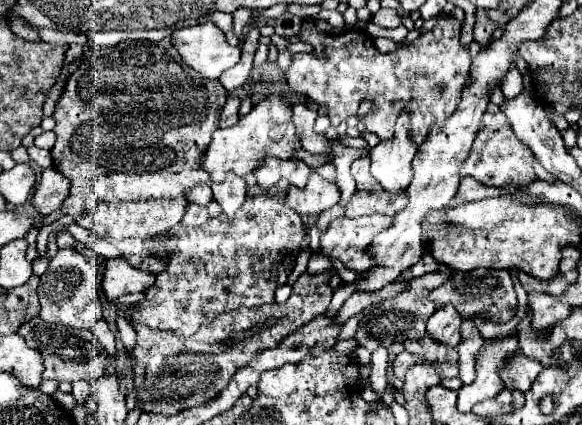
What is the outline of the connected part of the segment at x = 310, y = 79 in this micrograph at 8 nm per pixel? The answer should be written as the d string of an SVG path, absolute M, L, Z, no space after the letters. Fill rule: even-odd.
M440 19L432 31L422 33L414 43L402 45L392 53L380 53L374 47L374 39L362 29L346 29L340 35L330 35L310 27L302 29L298 37L300 41L310 43L316 53L294 55L292 67L286 73L292 91L306 95L318 107L326 107L332 127L352 115L362 119L358 115L358 105L362 99L372 99L378 107L380 139L394 137L394 123L400 113L406 111L410 115L410 139L414 145L422 145L430 129L434 125L444 125L444 121L456 111L470 71L470 55L458 41L460 23L456 19ZM322 47L326 51L326 63L318 59Z

